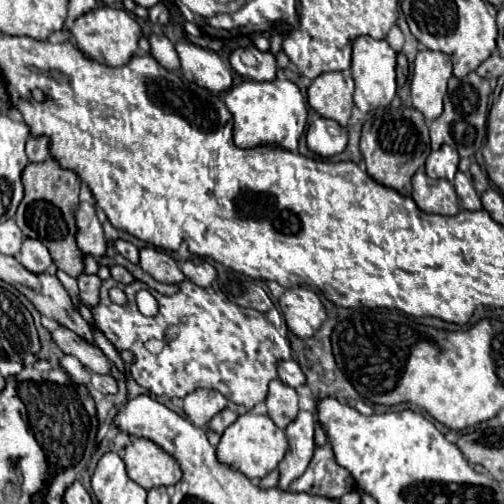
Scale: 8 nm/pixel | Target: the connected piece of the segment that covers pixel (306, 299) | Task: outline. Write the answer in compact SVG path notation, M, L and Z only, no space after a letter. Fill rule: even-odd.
M297 286L285 290L279 298L279 306L289 330L301 340L311 338L325 320L325 308L311 288Z

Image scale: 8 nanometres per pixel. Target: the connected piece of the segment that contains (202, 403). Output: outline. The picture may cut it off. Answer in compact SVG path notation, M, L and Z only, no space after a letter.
M197 388L183 398L183 412L195 426L207 426L223 408L227 408L227 398L209 388Z

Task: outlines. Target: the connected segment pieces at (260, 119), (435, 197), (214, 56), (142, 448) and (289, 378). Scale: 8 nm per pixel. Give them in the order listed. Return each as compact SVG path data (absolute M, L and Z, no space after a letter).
M245 80L227 92L225 104L227 110L233 114L233 140L239 148L255 148L269 144L289 152L297 152L297 142L307 122L307 108L299 88L291 80Z
M423 168L413 176L413 200L423 212L429 214L453 216L459 212L459 200L453 184L449 180L429 178Z
M179 42L175 48L181 60L181 72L189 82L211 92L223 92L232 87L233 72L217 52L191 42Z
M133 438L133 442L125 448L123 462L129 478L145 490L155 486L175 486L181 480L177 460L147 438Z
M281 360L277 364L277 372L279 372L279 378L293 388L305 384L305 374L301 372L301 368L295 360Z

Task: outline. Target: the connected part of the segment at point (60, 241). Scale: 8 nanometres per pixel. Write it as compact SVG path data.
M47 158L45 162L29 162L23 170L23 186L25 198L19 204L15 214L15 222L27 238L39 238L49 248L59 270L77 278L83 272L83 254L75 244L75 208L79 204L79 178L73 170L61 168L55 158Z

